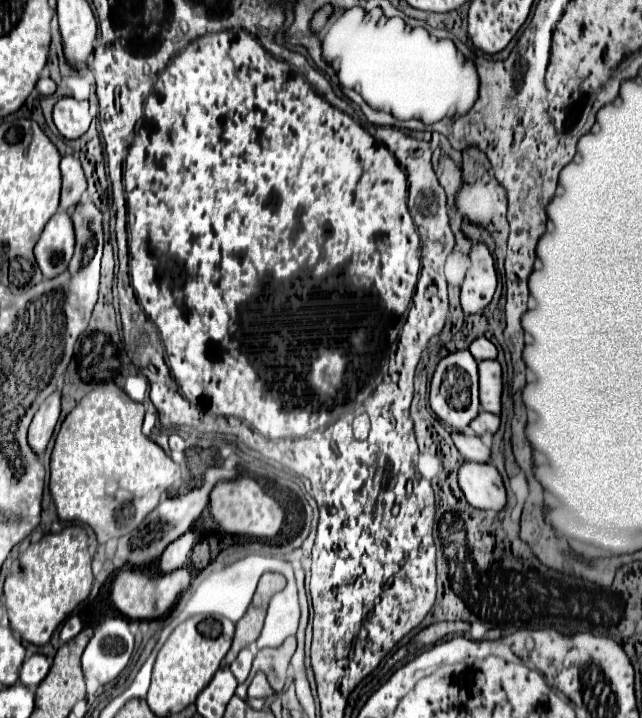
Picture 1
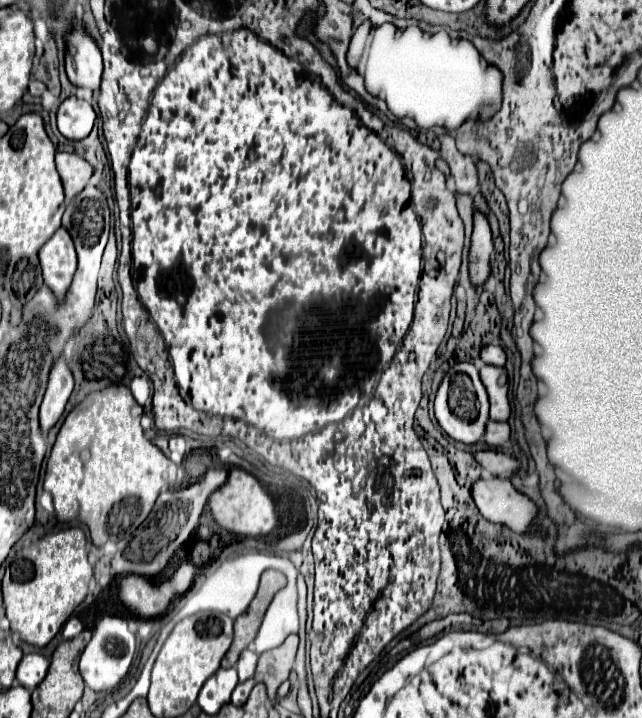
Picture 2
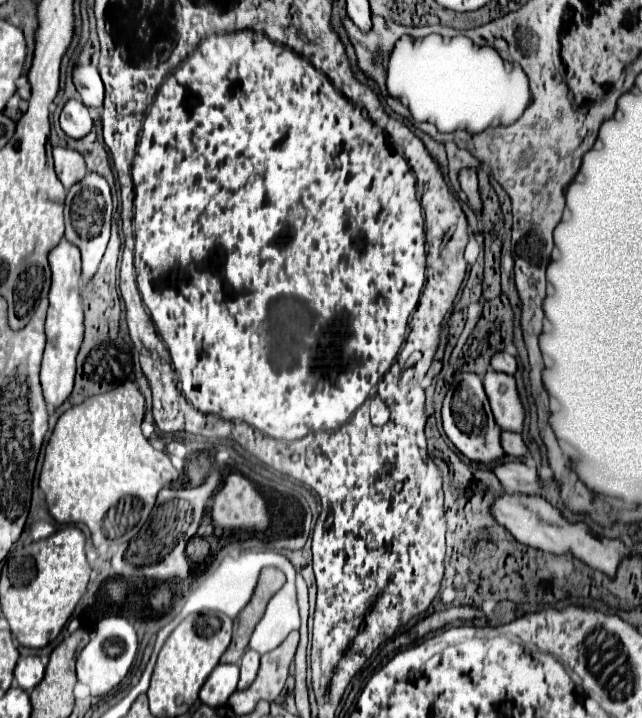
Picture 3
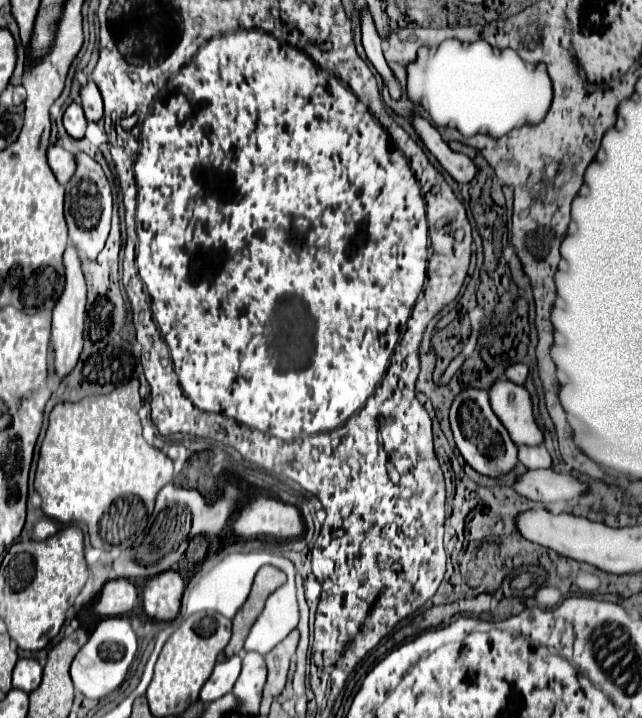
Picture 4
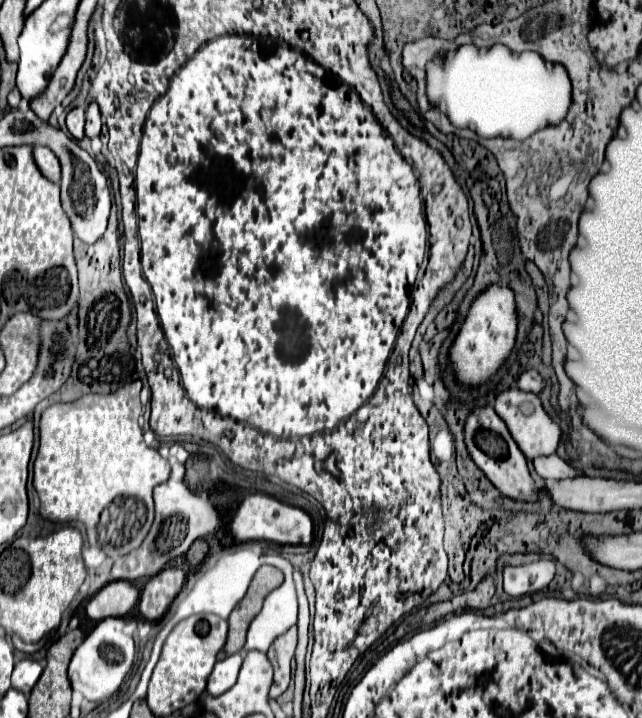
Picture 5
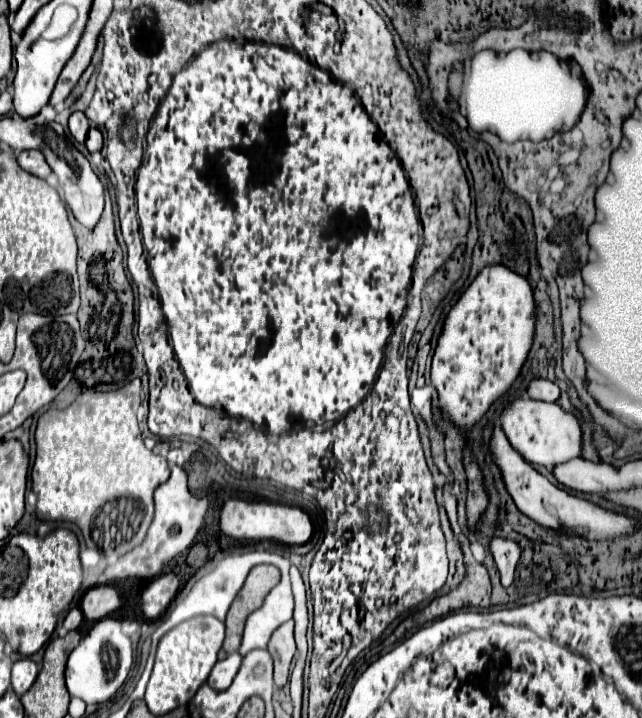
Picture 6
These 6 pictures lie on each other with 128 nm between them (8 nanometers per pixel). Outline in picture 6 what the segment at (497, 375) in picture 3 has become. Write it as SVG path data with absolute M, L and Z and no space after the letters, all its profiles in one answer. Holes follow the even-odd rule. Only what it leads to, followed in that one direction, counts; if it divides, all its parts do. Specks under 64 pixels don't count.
M530 398L514 400L502 414L502 430L508 436L512 448L524 456L530 464L546 466L552 470L556 464L562 464L572 458L582 458L582 428L574 414L566 412L558 404L536 402Z

